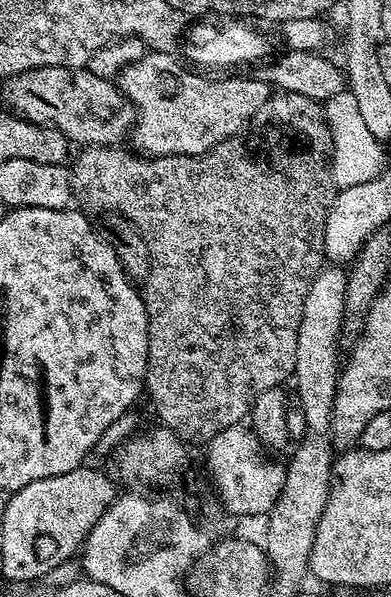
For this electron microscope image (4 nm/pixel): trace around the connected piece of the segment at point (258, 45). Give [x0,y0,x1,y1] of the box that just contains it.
[179,16,279,78]

